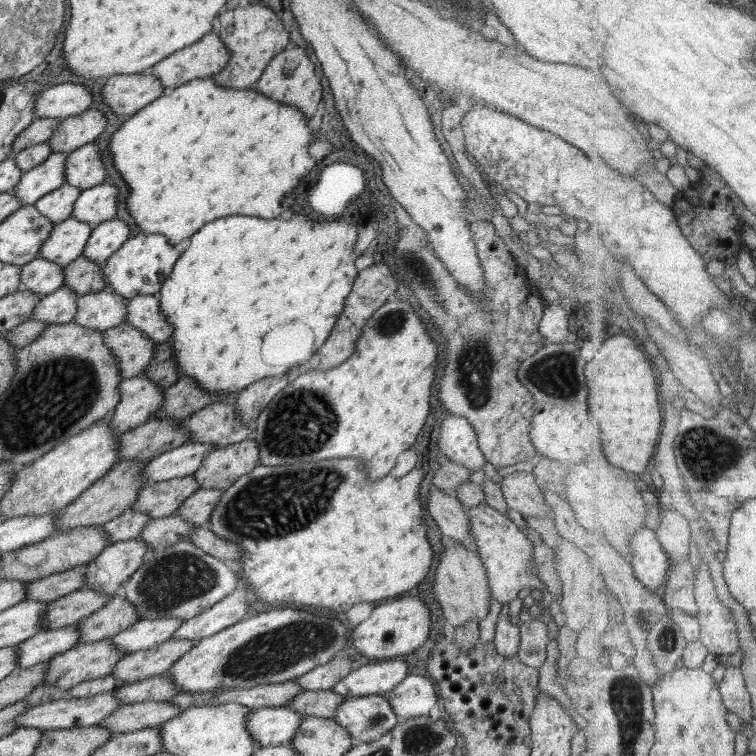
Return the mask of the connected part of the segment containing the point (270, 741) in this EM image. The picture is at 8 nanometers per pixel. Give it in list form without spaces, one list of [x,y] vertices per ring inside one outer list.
[[[285,705],[264,706],[247,714],[245,727],[260,747],[280,746],[290,742],[303,718]]]

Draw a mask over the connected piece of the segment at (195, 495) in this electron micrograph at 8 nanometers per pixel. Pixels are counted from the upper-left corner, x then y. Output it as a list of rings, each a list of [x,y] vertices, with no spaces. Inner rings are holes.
[[[199,488],[183,500],[176,513],[192,525],[204,527],[223,492],[217,488]]]

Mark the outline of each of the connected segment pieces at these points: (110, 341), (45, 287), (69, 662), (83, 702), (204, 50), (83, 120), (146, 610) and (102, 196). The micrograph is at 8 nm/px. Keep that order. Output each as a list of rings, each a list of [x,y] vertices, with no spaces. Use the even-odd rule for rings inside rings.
[[[123,323],[104,331],[104,345],[117,358],[122,379],[130,379],[144,373],[158,343],[150,341],[140,330]]]
[[[38,256],[21,267],[19,290],[31,290],[42,297],[52,294],[64,284],[63,268]]]
[[[111,638],[76,644],[65,653],[52,657],[47,664],[44,684],[55,684],[68,690],[85,680],[94,680],[112,672],[114,665],[126,655]]]
[[[101,692],[88,698],[60,699],[44,703],[17,715],[18,728],[58,730],[93,726],[113,713],[121,704],[113,692]]]
[[[205,34],[194,44],[181,48],[157,62],[149,73],[154,75],[166,91],[197,78],[218,74],[227,64],[229,50],[216,34]]]
[[[88,109],[61,119],[59,127],[47,140],[52,152],[70,153],[95,141],[108,125],[104,116],[101,111]]]
[[[179,540],[168,548],[156,548],[124,583],[122,595],[133,604],[140,619],[191,619],[212,608],[240,586],[239,575],[221,561],[197,548],[189,540]]]
[[[102,183],[80,193],[74,201],[71,216],[92,227],[115,217],[120,200],[118,186]]]

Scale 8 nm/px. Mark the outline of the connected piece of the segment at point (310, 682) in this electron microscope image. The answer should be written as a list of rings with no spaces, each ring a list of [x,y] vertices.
[[[338,654],[330,662],[323,666],[317,666],[299,676],[295,681],[306,690],[328,690],[331,689],[341,678],[344,678],[350,670],[352,671],[352,660],[345,654]]]

